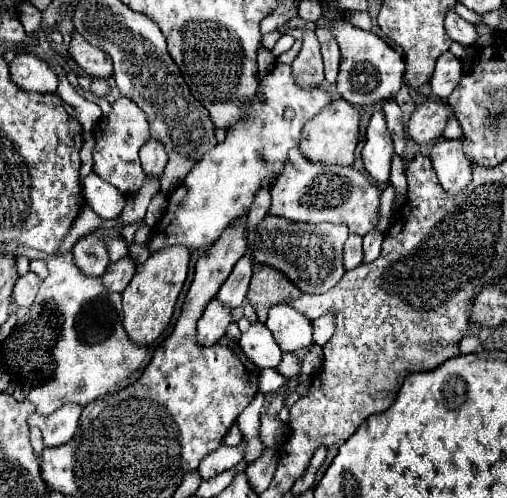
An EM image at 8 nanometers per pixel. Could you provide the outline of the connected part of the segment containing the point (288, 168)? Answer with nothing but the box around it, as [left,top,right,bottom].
[268,150,380,236]

